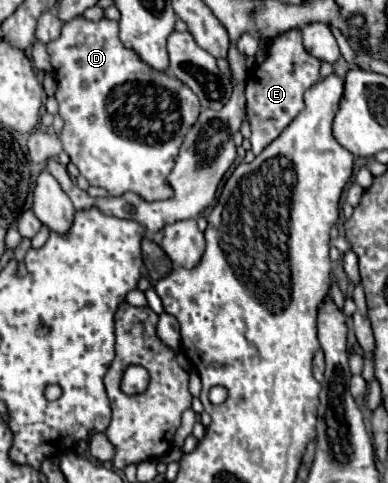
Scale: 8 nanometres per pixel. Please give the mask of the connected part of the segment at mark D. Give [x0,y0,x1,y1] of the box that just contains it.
[47,16,201,202]

